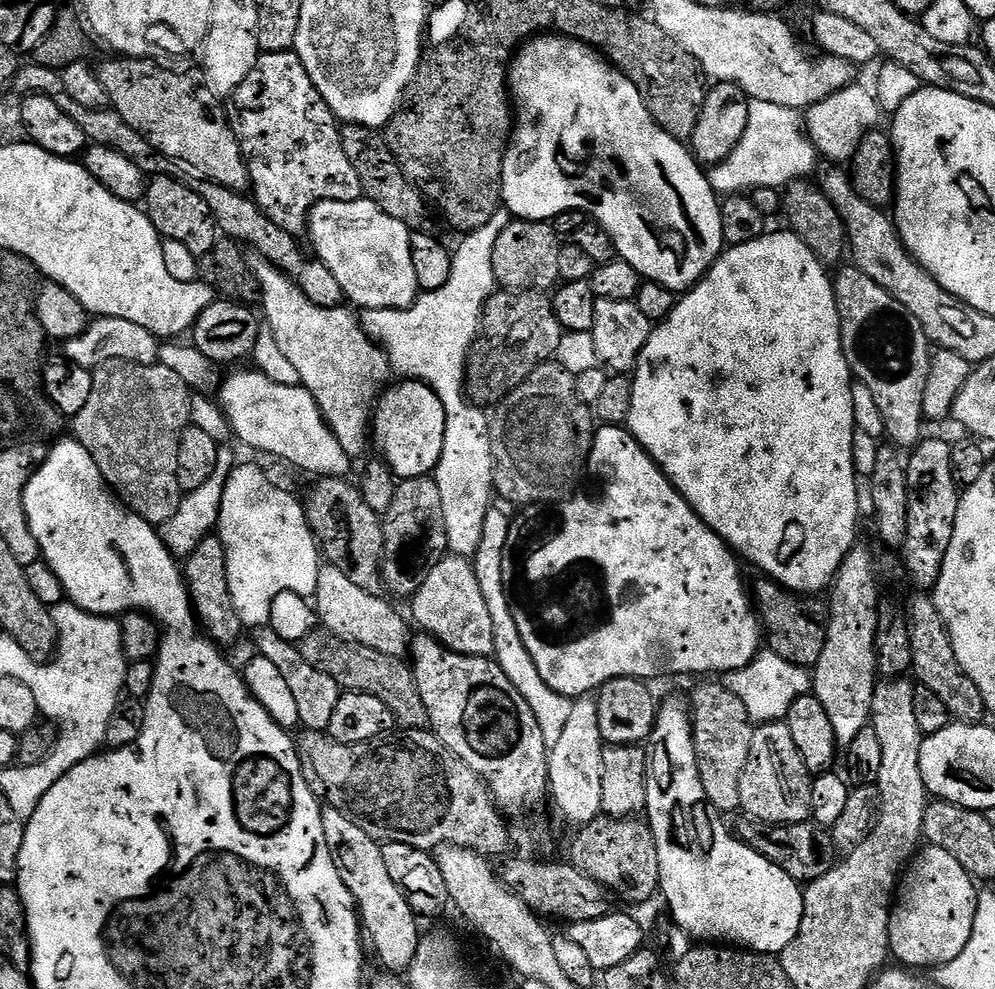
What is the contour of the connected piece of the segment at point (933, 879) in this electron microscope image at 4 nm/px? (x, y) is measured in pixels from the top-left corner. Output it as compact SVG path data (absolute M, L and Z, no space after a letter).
M924 846L917 851L907 865L898 891L894 896L892 917L890 918L890 952L897 956L901 965L912 970L929 968L935 970L941 964L954 962L962 950L966 950L966 942L970 942L970 934L974 930L976 917L976 897L978 895L977 881L963 868L947 850Z

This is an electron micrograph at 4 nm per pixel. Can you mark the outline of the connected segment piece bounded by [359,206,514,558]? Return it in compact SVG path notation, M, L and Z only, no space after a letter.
M501 206L478 230L467 233L464 240L454 248L450 282L442 286L442 290L426 292L416 297L416 301L408 308L366 308L359 313L360 324L366 334L383 348L388 355L388 362L393 373L401 372L401 377L419 380L430 386L434 394L442 402L446 410L446 442L442 442L442 458L438 462L434 479L438 490L442 490L442 514L446 522L446 538L448 550L453 556L472 558L482 540L483 523L486 514L494 504L494 458L492 457L492 443L488 426L490 416L485 409L477 408L466 399L464 390L464 367L468 361L468 351L482 327L482 313L484 303L493 292L497 291L496 275L494 274L494 242L498 242L498 234L506 230L514 217L507 208Z

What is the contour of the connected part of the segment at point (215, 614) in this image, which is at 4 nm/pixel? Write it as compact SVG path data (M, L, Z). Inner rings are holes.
M209 534L194 550L194 554L186 557L182 564L182 575L188 585L188 597L192 600L199 627L208 639L217 646L234 643L240 632L242 633L242 625L238 610L234 610L230 582L226 574L226 550L219 535Z

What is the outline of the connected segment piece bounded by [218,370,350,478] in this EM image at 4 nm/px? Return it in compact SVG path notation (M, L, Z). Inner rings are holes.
M255 370L236 372L223 384L224 381L218 388L220 404L224 407L224 412L228 415L228 420L232 423L237 438L246 447L257 448L258 451L265 452L268 456L276 455L278 459L285 460L286 463L293 464L294 467L301 468L304 472L313 472L313 477L316 478L325 476L344 478L349 475L350 457L346 454L346 450L342 450L338 438L324 421L318 402L314 402L312 395L303 386L282 386Z

